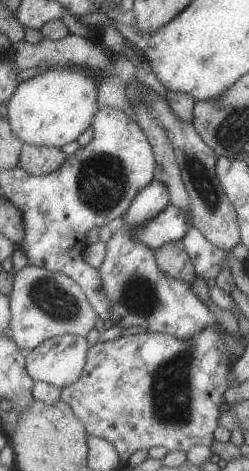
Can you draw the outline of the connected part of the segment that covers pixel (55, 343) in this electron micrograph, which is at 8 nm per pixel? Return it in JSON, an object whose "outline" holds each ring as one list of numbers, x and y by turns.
{"outline":[[55,336,26,353,27,373,33,381,44,381,63,389,79,380,89,350,83,336]]}

